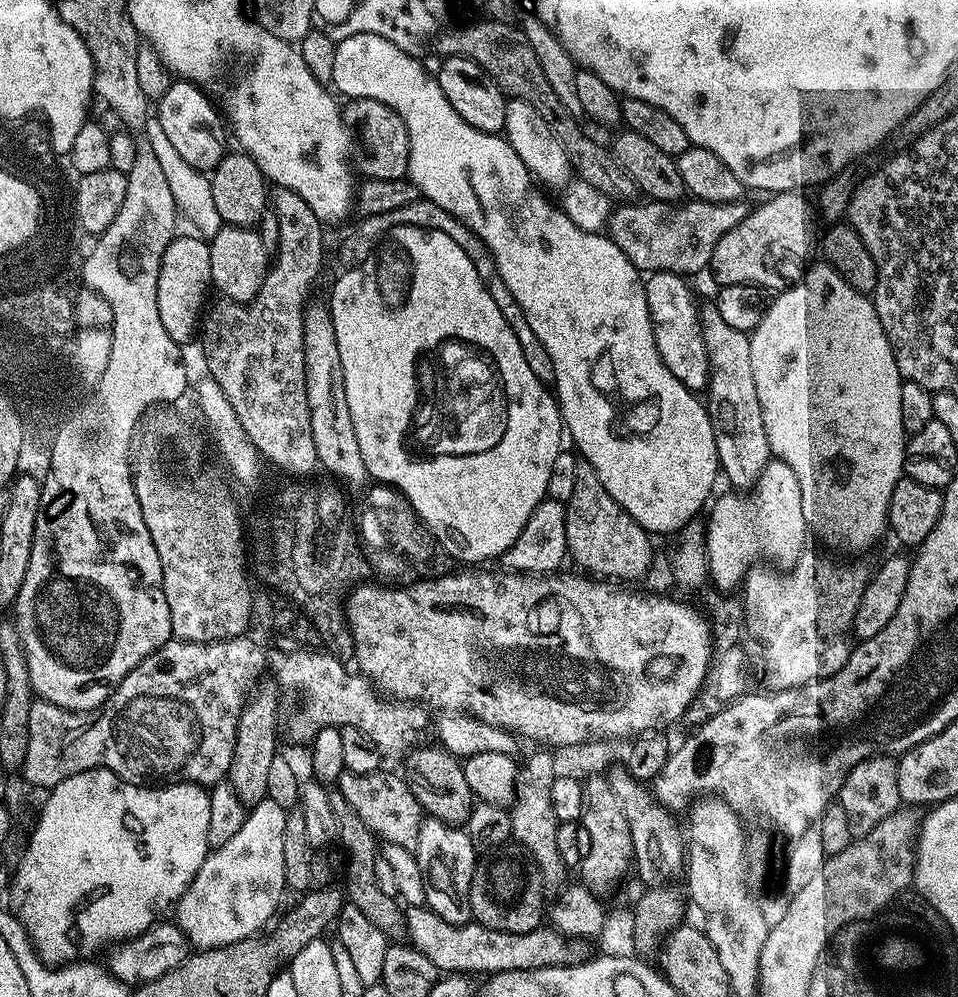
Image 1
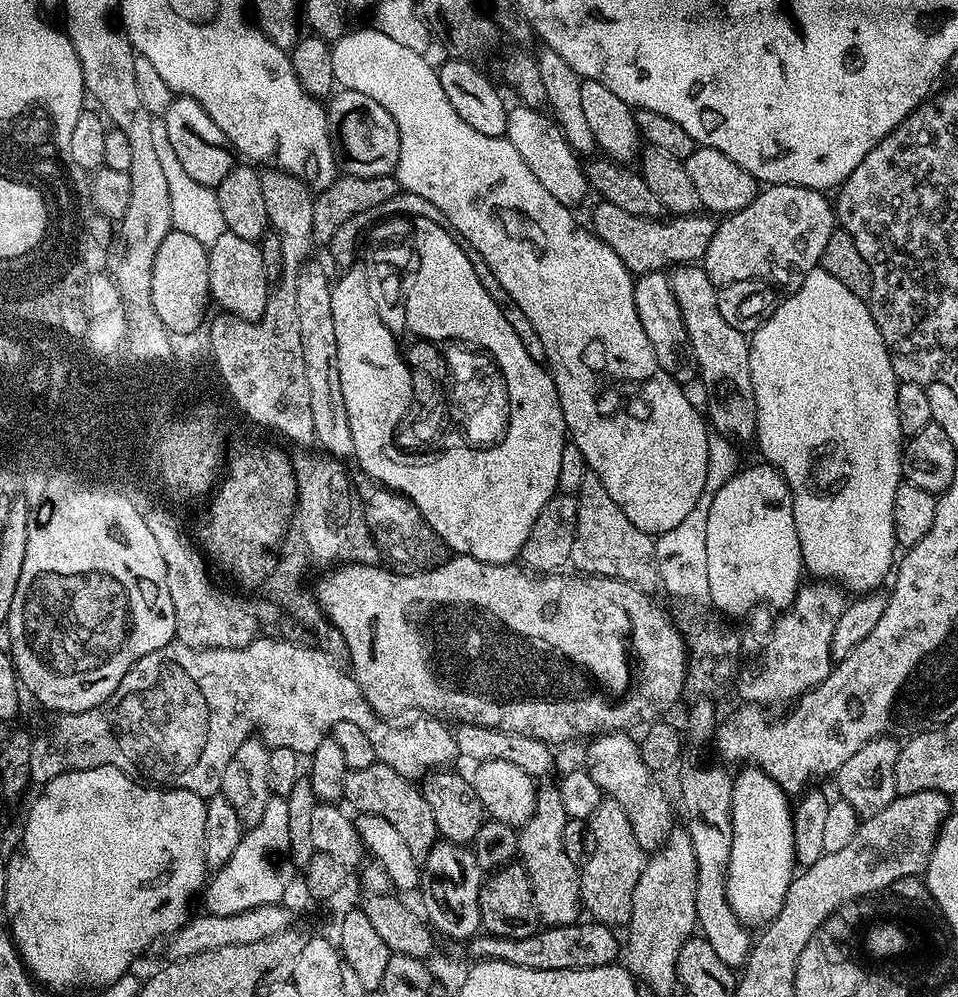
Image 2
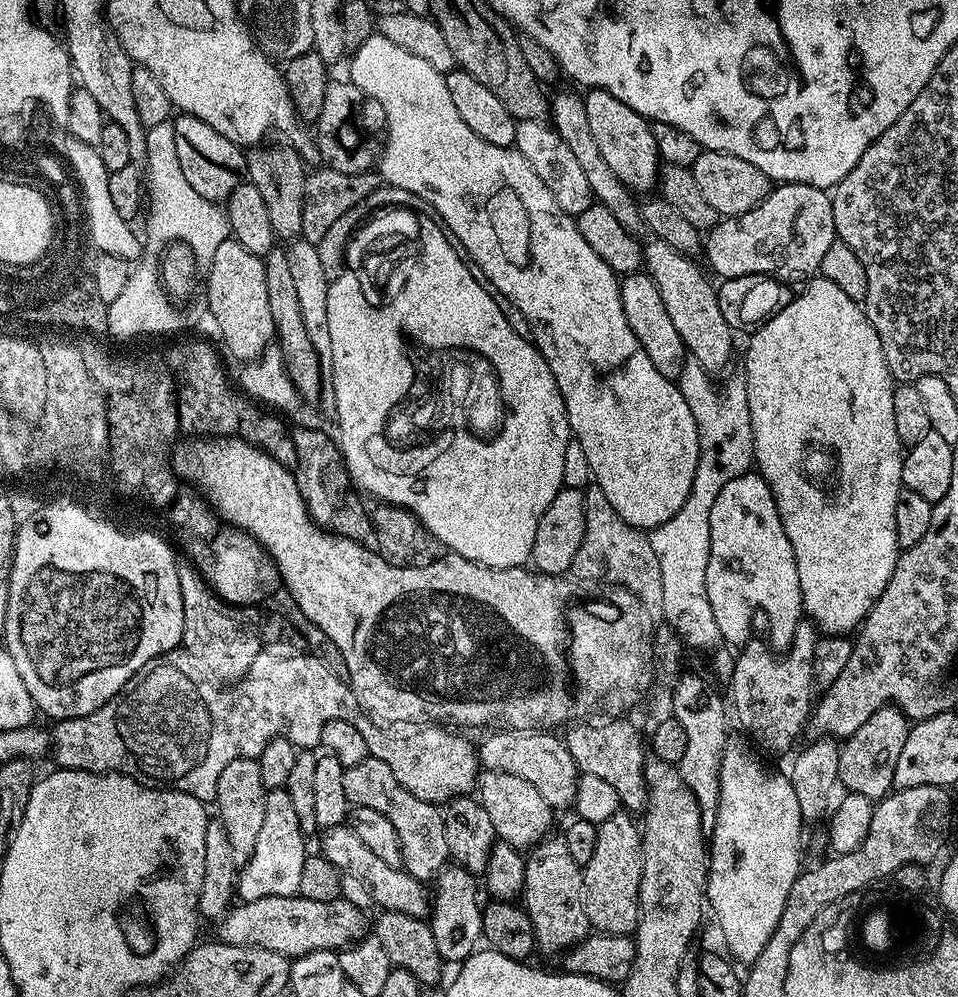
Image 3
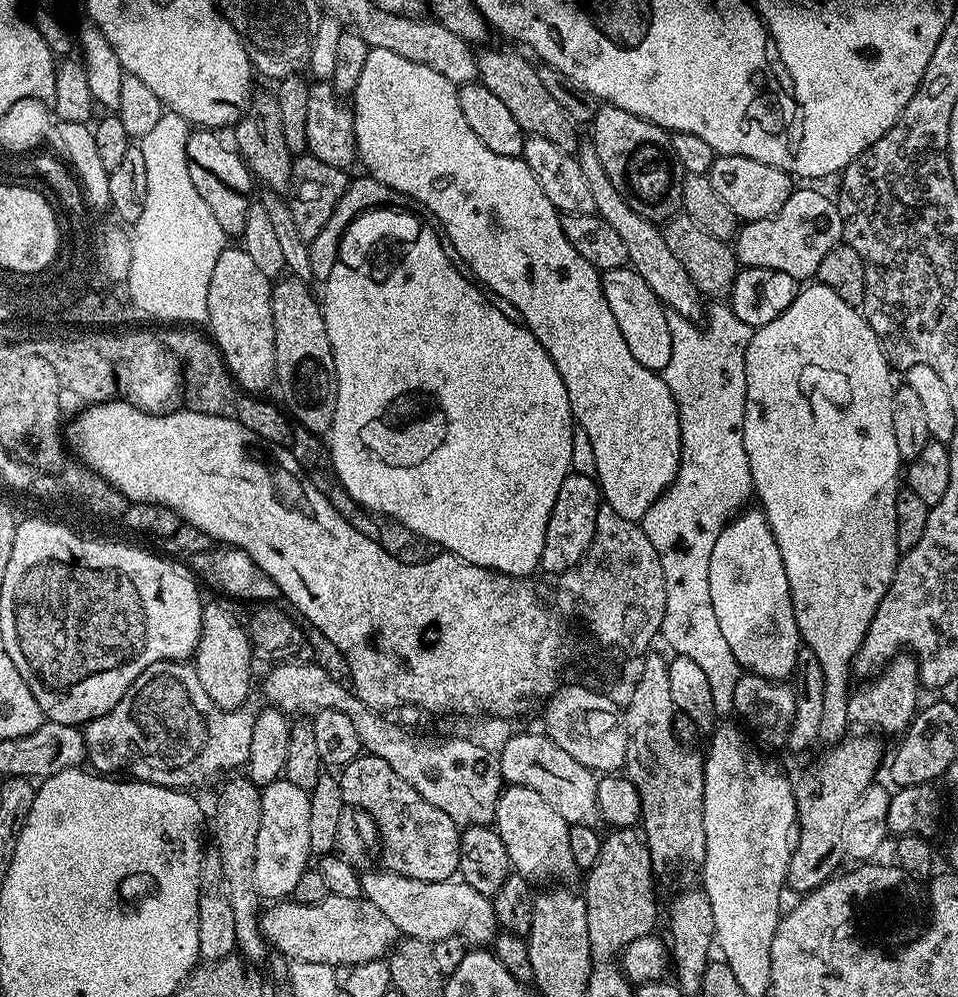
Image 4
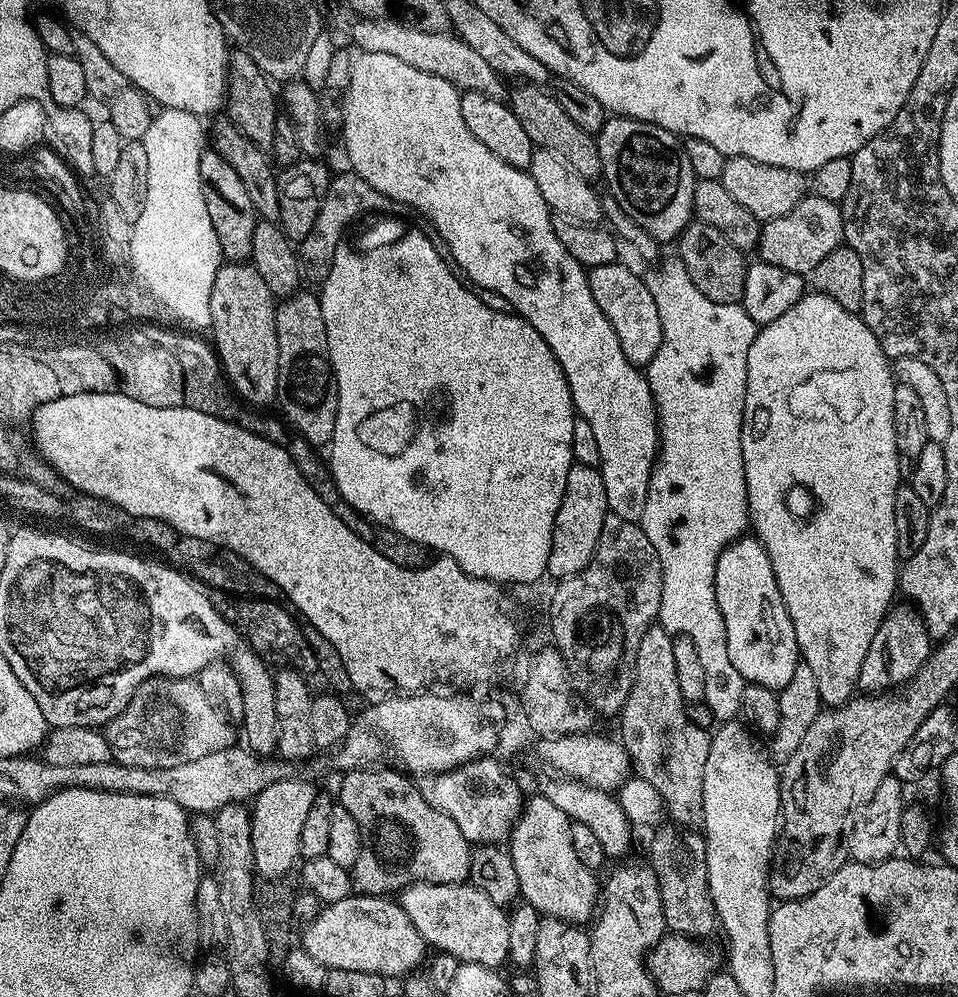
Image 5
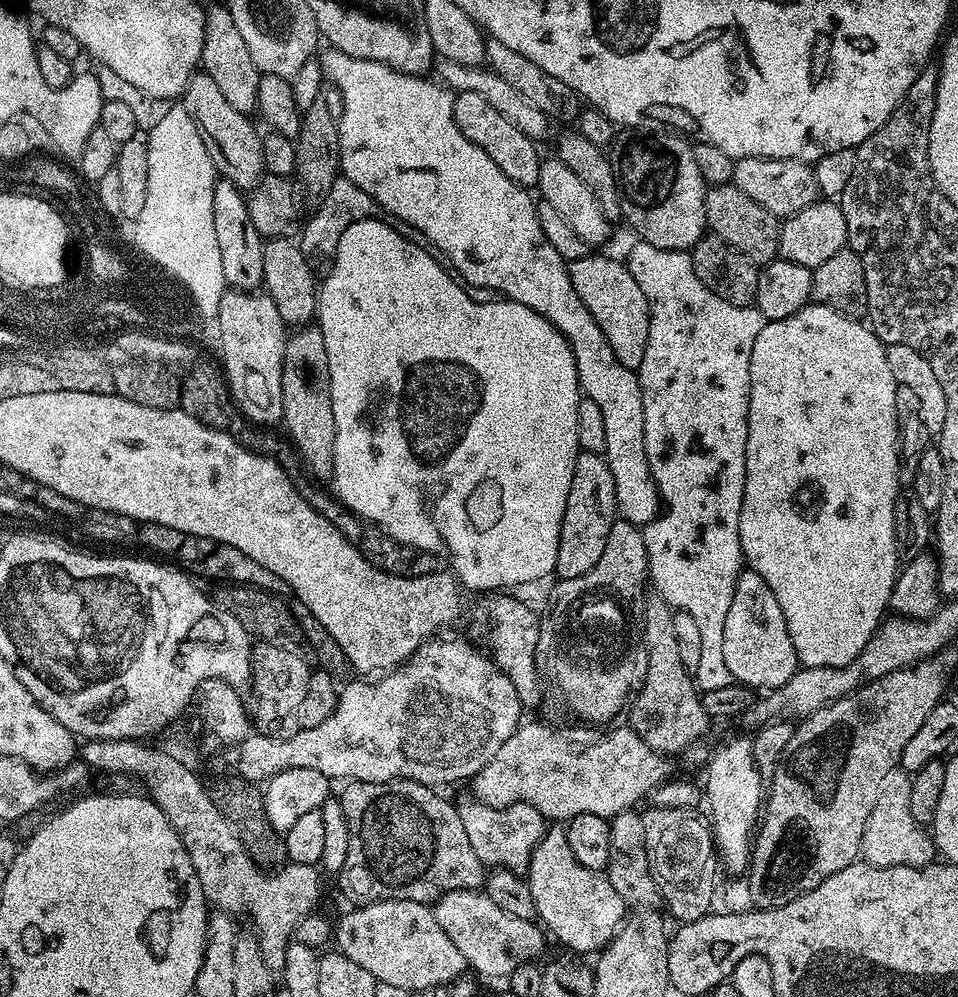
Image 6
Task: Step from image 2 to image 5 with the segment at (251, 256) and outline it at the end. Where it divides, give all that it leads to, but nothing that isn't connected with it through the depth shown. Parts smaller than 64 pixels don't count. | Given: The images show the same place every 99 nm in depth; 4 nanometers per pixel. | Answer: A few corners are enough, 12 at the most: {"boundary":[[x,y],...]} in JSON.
{"boundary":[[248,262],[221,263],[211,343],[252,406],[278,386],[277,301]]}

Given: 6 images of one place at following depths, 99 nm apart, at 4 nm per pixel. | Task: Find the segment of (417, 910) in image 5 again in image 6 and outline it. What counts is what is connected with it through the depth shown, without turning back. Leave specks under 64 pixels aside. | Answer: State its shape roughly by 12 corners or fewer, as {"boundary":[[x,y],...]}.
{"boundary":[[483,890],[435,901],[438,926],[477,977],[539,961],[541,925]]}

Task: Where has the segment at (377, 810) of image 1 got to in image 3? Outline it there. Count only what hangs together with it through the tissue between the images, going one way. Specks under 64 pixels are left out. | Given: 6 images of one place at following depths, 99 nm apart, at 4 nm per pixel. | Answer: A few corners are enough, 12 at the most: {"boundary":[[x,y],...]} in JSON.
{"boundary":[[386,762],[344,769],[349,805],[378,810],[402,868],[431,881],[449,863],[441,809]]}

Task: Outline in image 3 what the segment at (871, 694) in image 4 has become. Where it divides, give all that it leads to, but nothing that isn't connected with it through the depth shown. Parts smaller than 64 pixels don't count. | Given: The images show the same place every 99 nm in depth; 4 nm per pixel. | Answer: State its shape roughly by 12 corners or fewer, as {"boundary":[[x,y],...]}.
{"boundary":[[877,712],[840,744],[848,792],[879,802],[893,791],[894,766],[910,721]]}

